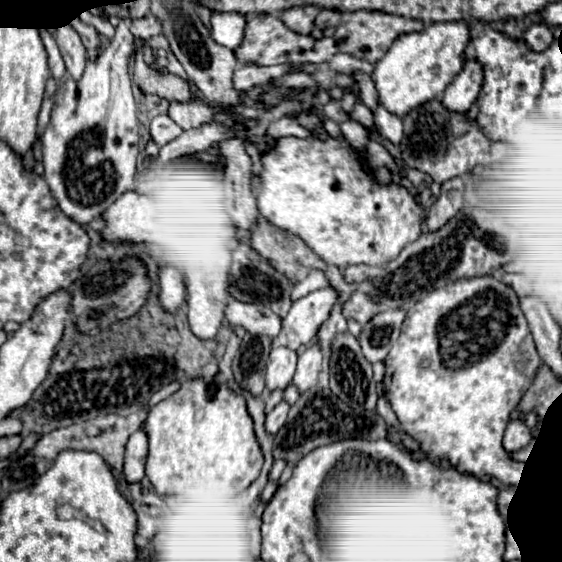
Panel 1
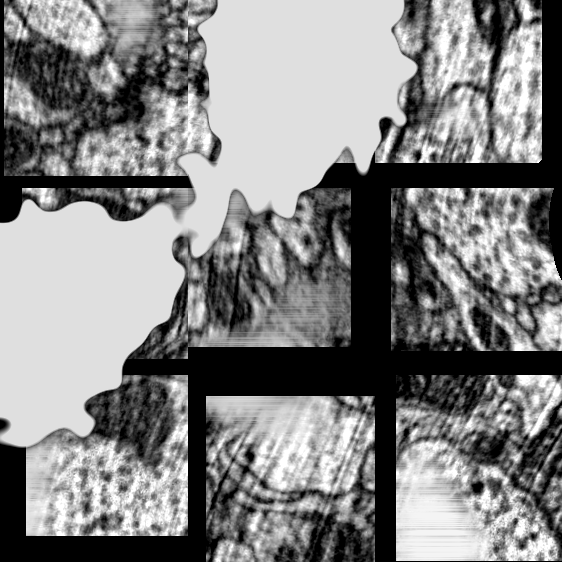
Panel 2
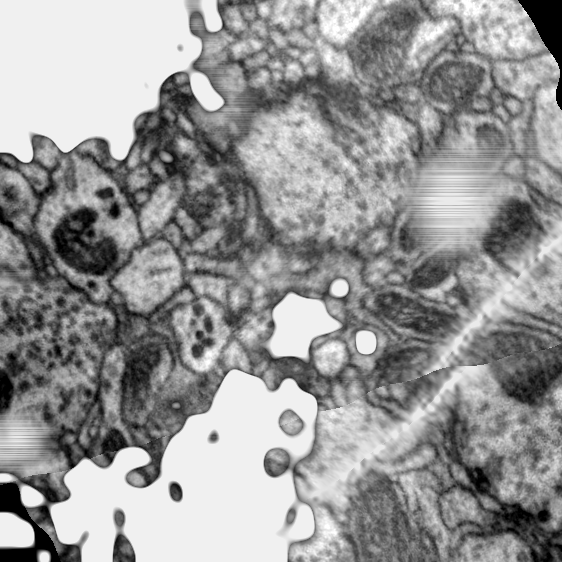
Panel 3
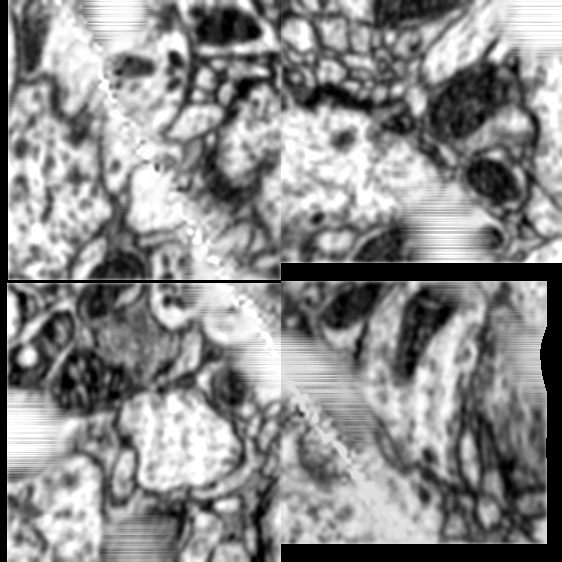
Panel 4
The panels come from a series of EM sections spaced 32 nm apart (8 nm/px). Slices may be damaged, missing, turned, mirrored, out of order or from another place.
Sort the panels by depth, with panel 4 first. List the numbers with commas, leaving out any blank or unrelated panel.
4, 3, 2, 1

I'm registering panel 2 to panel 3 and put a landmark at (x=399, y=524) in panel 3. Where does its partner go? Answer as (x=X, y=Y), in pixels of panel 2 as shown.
(x=316, y=560)

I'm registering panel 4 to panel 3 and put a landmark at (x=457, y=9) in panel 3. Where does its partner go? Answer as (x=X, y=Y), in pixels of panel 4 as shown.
(x=541, y=118)

